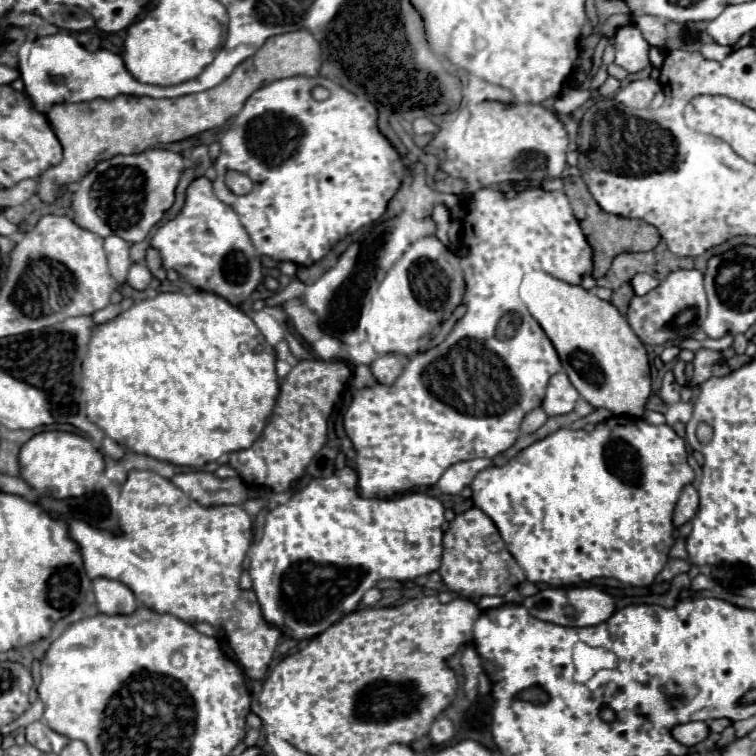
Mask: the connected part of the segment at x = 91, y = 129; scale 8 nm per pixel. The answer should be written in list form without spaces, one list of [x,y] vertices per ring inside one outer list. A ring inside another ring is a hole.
[[[292,31],[284,35],[270,37],[262,49],[240,63],[234,73],[216,85],[214,89],[184,95],[176,99],[152,99],[118,95],[112,101],[94,99],[88,103],[60,103],[46,115],[62,149],[64,159],[60,165],[48,169],[48,175],[62,185],[78,183],[86,173],[90,173],[100,161],[114,155],[142,153],[150,147],[176,143],[198,135],[202,131],[224,125],[232,115],[236,115],[246,99],[266,83],[274,83],[286,77],[316,77],[320,69],[320,45],[308,31]]]

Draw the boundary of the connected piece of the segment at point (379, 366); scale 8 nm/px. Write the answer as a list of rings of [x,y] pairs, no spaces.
[[[382,355],[370,363],[370,369],[378,383],[392,385],[396,381],[396,377],[402,373],[402,363],[396,355]]]

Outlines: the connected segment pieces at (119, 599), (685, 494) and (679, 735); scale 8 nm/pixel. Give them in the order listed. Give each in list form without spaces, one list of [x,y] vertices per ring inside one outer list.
[[[98,577],[98,579],[94,579],[92,585],[94,585],[96,605],[98,605],[100,613],[106,613],[106,615],[132,613],[138,607],[134,593],[120,581]]]
[[[686,485],[682,489],[682,495],[680,495],[680,499],[676,503],[676,509],[674,509],[674,525],[680,527],[686,521],[690,521],[694,517],[696,509],[698,509],[698,493],[692,485]]]
[[[702,721],[676,725],[676,727],[672,729],[672,737],[674,737],[678,743],[686,745],[686,747],[690,747],[690,745],[696,745],[696,743],[704,741],[704,739],[708,737],[708,733],[710,733],[710,731],[708,731],[708,725],[706,725],[706,723],[702,723]]]

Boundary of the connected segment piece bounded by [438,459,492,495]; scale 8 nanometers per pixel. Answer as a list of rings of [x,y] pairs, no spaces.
[[[490,459],[462,461],[462,463],[452,465],[450,469],[446,469],[446,473],[438,481],[438,487],[446,495],[458,495],[464,487],[468,487],[472,483],[476,473],[480,473],[482,469],[488,469],[488,467],[492,467]]]

